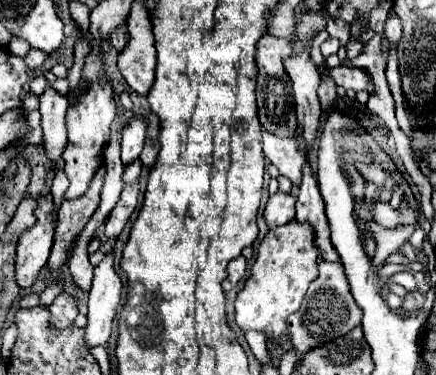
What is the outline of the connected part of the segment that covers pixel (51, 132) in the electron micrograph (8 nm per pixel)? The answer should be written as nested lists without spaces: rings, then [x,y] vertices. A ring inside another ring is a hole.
[[[46,85],[40,95],[40,113],[42,113],[42,131],[44,131],[44,147],[56,163],[62,161],[62,151],[66,145],[66,111],[68,99],[58,93],[52,85]]]

